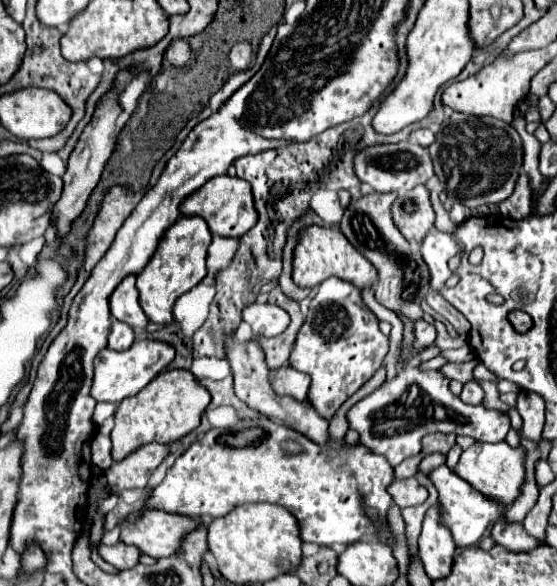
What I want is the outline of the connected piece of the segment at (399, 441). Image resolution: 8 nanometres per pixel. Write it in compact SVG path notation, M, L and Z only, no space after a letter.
M409 365L407 369L399 371L393 381L385 381L377 391L355 403L347 411L347 421L349 427L359 431L361 439L359 443L367 445L373 453L381 453L389 459L389 463L395 467L403 459L417 455L417 443L429 435L429 433L455 433L455 435L469 435L475 437L477 441L487 441L487 443L497 443L503 441L507 431L511 429L511 421L507 413L499 413L495 409L487 409L483 405L467 405L463 403L457 395L453 395L447 387L449 379L445 379L439 371L421 371L415 365Z

